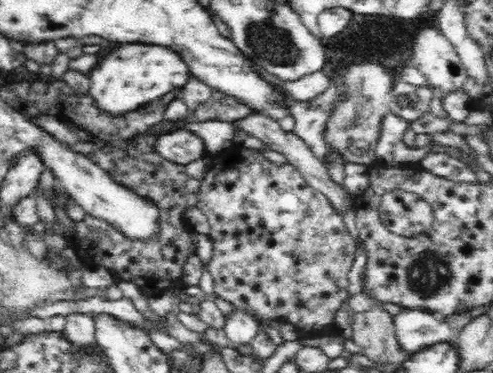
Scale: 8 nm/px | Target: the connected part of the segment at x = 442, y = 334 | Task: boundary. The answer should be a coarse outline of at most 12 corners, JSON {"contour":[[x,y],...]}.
{"contour":[[424,309],[392,314],[400,345],[418,352],[452,341],[451,326]]}

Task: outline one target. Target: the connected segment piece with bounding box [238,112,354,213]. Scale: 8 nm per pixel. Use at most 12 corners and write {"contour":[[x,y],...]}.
{"contour":[[254,112],[241,128],[282,153],[340,213],[354,203],[326,164],[277,120]]}

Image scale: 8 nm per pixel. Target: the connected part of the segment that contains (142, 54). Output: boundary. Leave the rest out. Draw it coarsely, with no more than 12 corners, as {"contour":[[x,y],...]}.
{"contour":[[132,41],[88,76],[97,105],[136,110],[194,79],[182,53]]}

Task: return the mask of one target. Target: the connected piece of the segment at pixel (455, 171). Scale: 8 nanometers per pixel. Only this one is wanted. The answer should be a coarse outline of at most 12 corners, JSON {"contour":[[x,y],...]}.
{"contour":[[428,152],[424,170],[452,180],[477,180],[477,171],[444,152]]}

